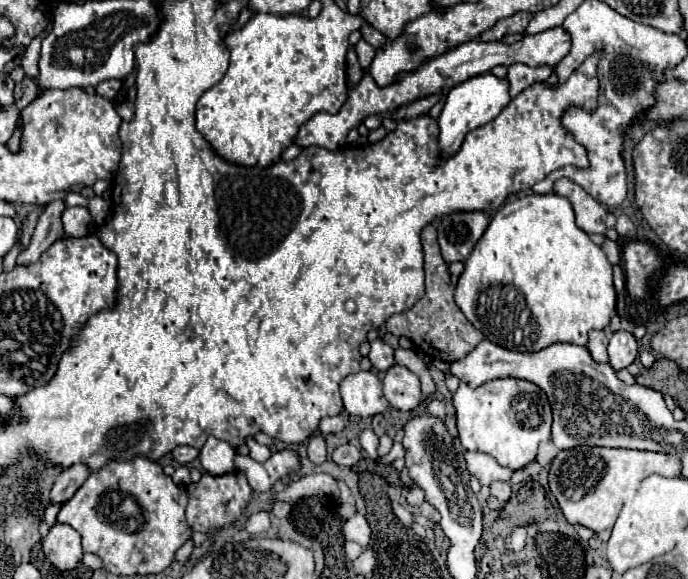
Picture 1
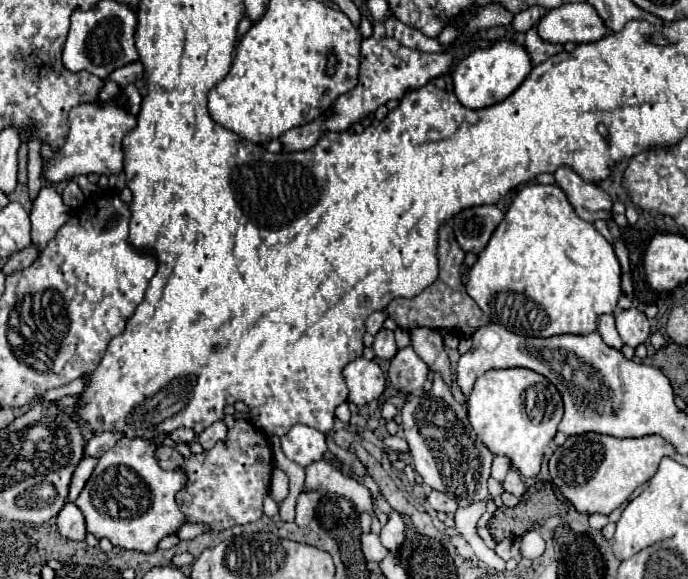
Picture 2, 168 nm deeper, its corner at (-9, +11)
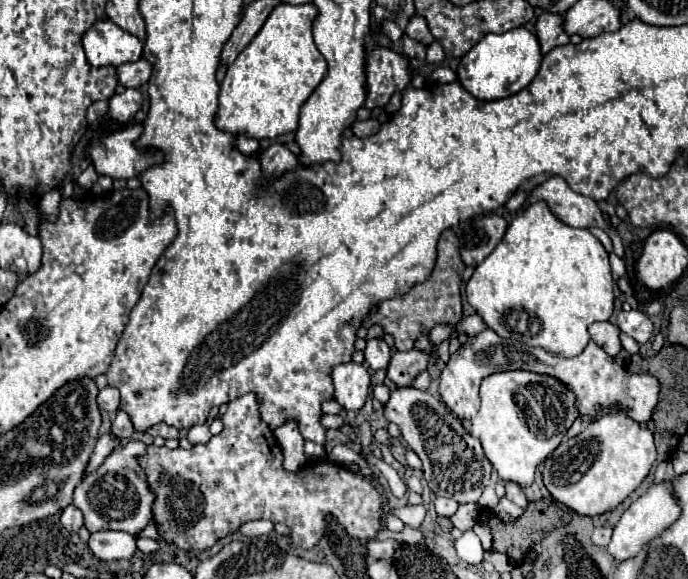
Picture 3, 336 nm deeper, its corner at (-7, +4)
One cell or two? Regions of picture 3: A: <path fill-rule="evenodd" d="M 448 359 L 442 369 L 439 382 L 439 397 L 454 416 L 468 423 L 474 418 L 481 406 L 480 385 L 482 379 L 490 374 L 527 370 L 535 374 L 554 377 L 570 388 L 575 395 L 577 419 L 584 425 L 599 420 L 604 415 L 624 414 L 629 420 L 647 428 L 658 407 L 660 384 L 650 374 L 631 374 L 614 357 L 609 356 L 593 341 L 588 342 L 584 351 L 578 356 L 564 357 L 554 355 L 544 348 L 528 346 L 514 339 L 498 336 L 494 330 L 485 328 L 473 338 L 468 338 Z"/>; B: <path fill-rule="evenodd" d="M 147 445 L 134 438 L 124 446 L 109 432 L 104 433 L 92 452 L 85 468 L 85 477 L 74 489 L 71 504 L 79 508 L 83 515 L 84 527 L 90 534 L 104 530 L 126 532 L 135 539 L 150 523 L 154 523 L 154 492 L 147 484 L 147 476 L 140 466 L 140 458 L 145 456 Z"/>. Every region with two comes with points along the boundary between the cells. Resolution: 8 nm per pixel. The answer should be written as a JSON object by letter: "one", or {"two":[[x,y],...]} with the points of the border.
{"A":"one","B":{"two":[[119,446],[96,469],[85,476]]}}

